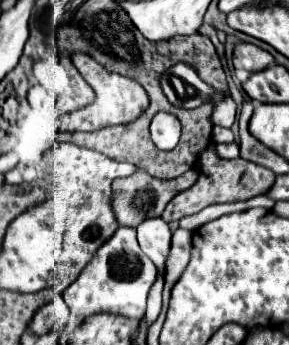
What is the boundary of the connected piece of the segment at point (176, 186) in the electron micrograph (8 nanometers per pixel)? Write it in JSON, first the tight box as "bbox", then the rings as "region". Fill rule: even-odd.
{"bbox":[112,170,198,228],"region":[[[136,170],[130,176],[124,178],[116,178],[112,182],[112,210],[116,214],[116,220],[120,226],[132,226],[136,228],[144,218],[152,218],[152,216],[160,216],[162,210],[166,208],[166,204],[180,194],[182,190],[188,190],[198,178],[196,170],[188,170],[182,176],[174,178],[174,180],[158,180],[154,176],[150,176],[146,170]]]}

